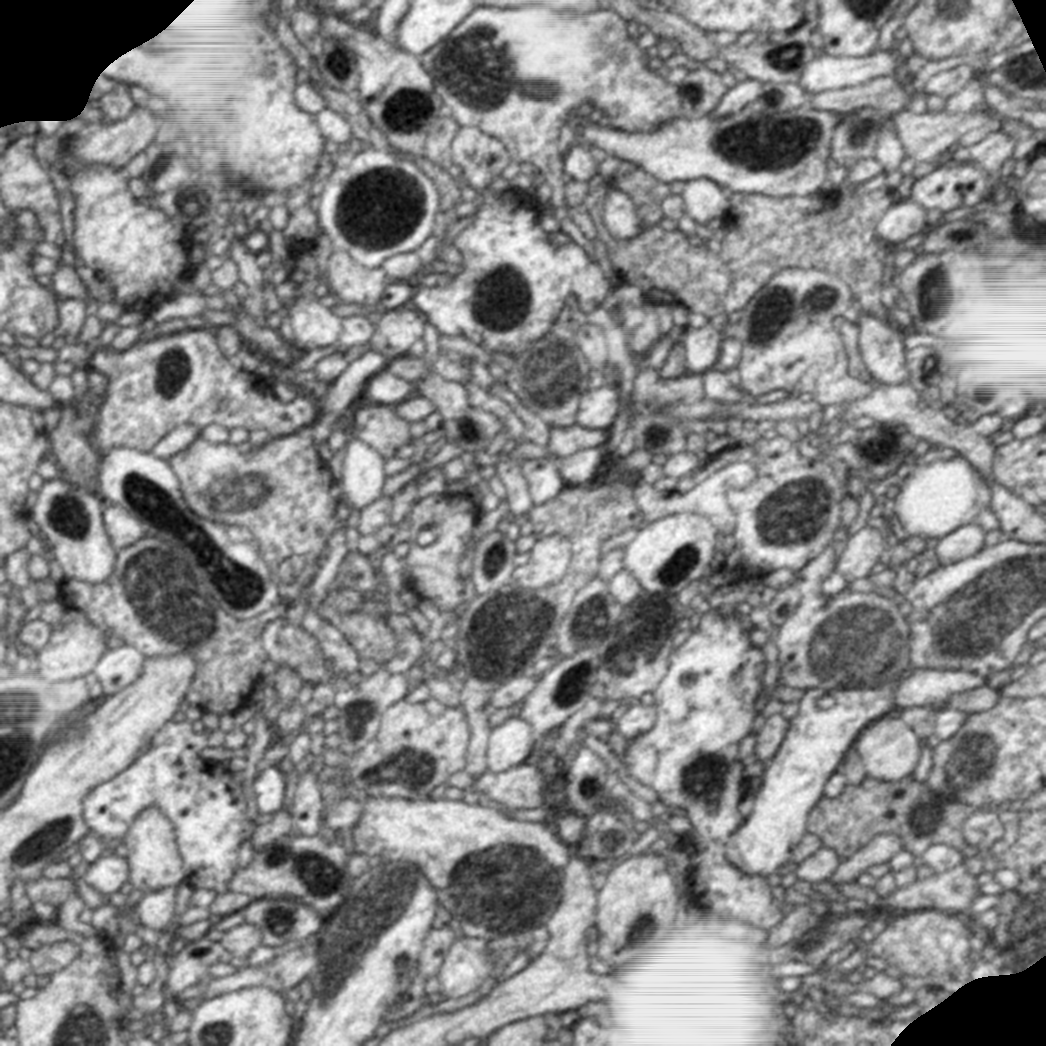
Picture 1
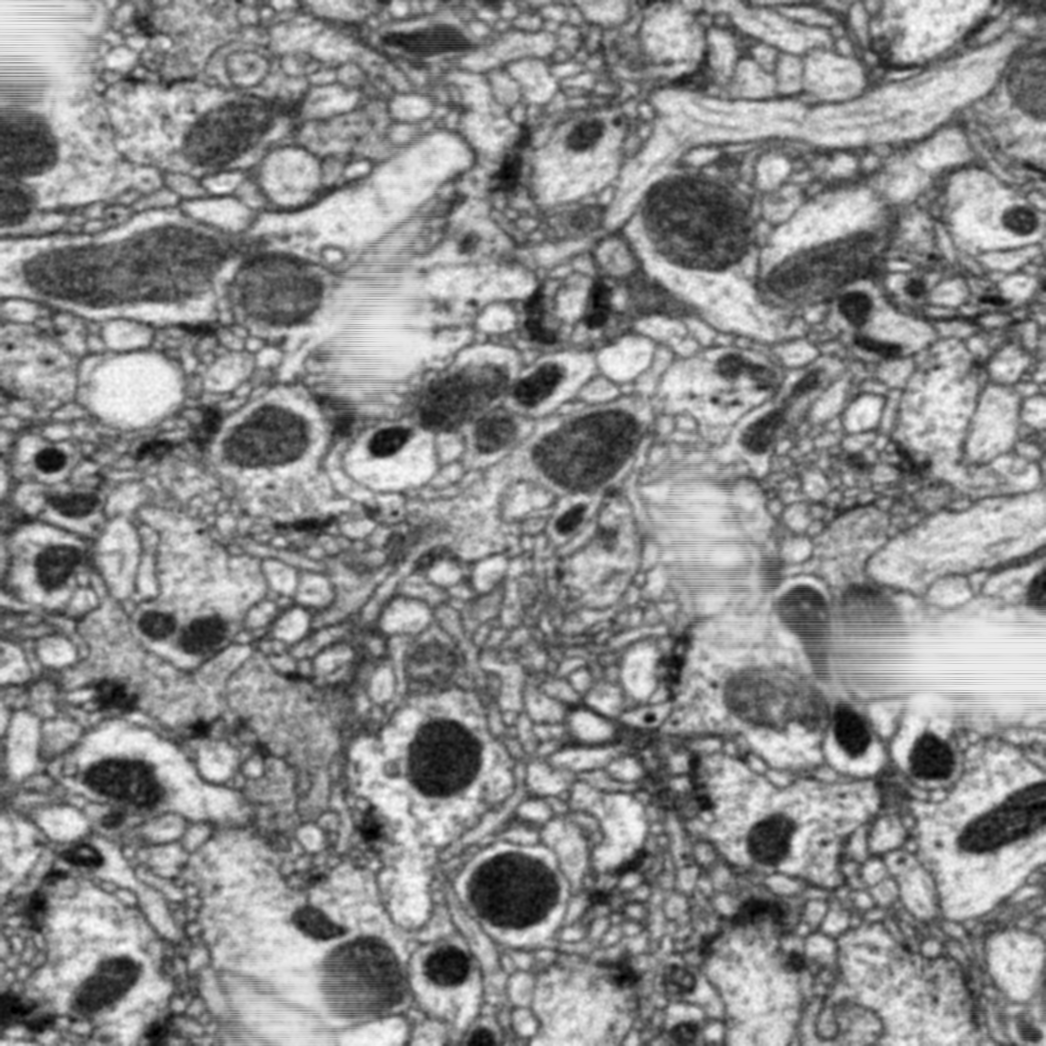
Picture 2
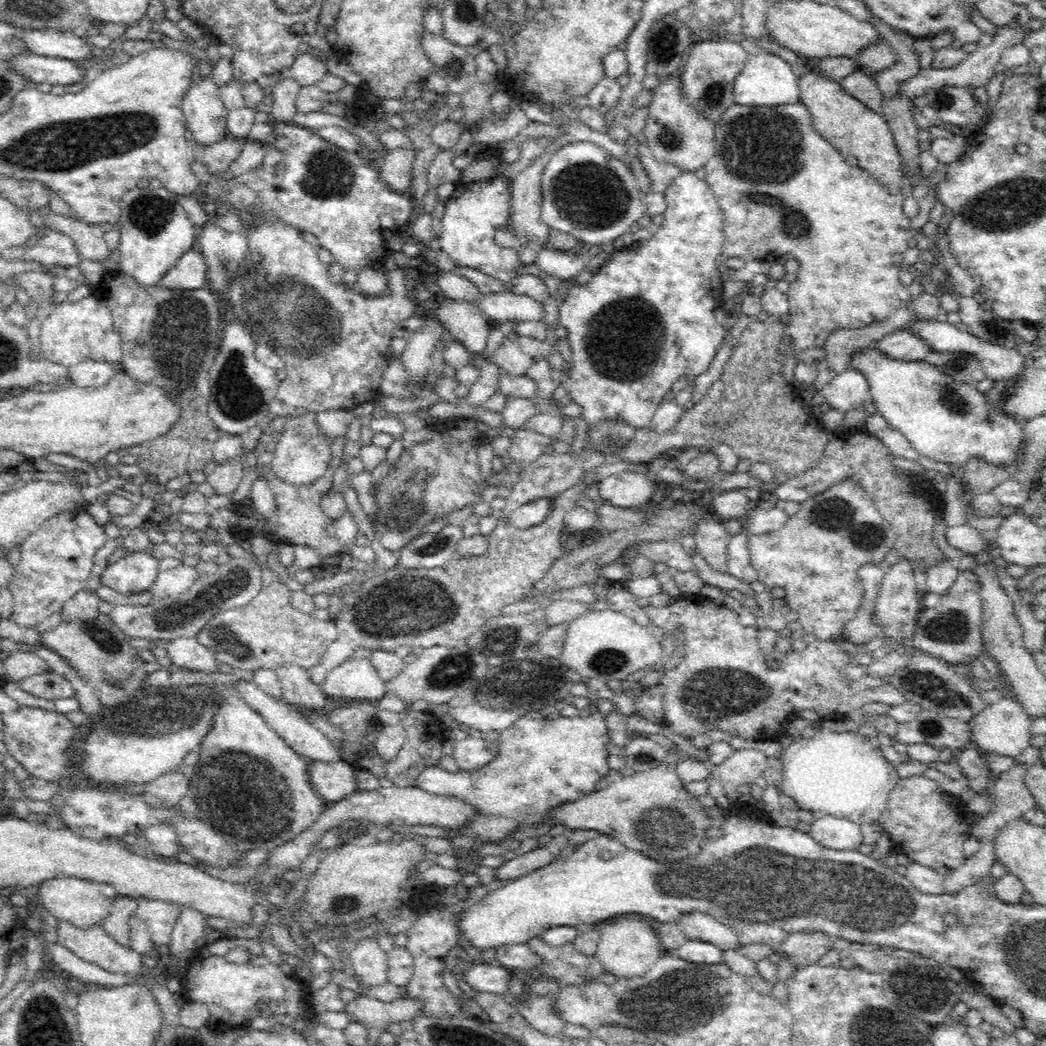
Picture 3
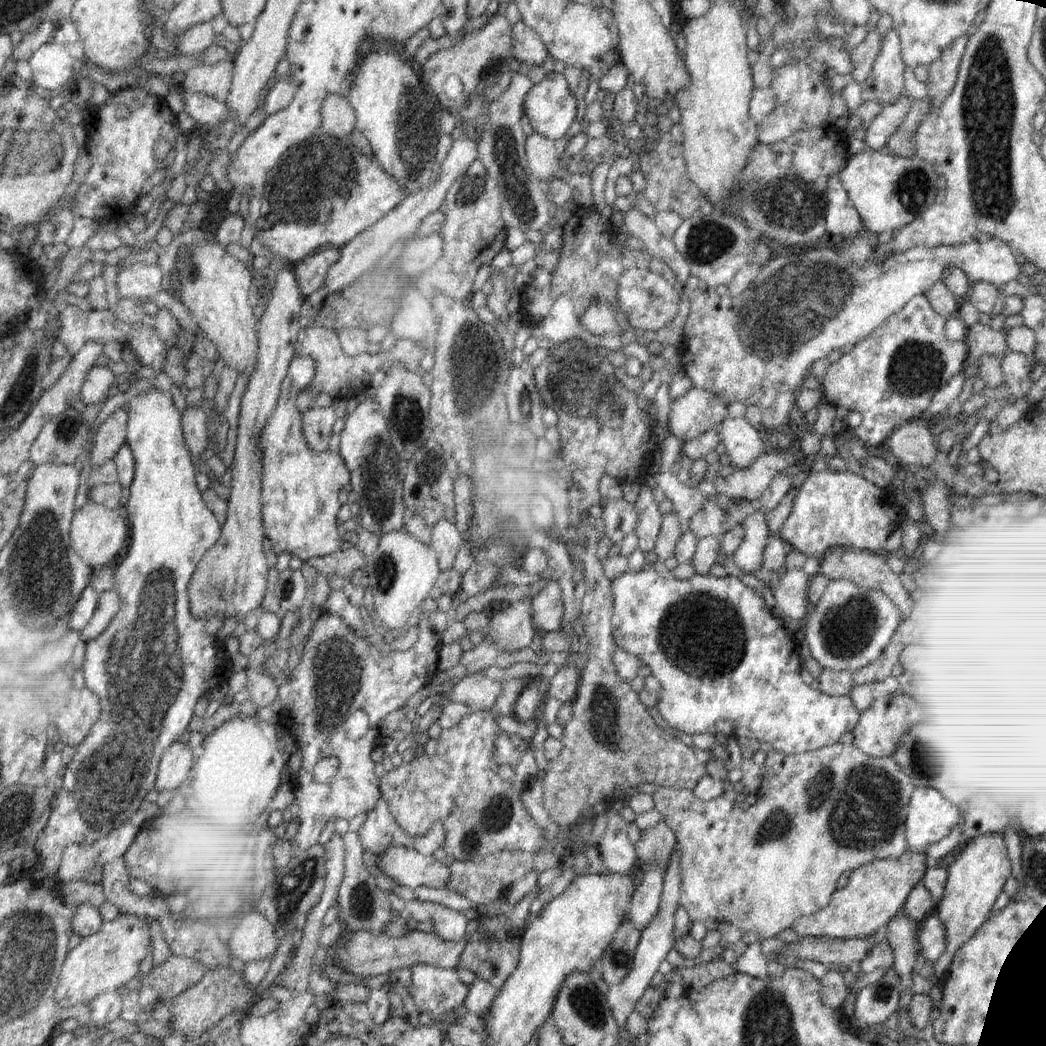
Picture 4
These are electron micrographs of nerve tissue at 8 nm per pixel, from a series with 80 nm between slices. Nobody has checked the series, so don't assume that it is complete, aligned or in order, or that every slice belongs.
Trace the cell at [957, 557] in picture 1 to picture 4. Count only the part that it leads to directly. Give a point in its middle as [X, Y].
[173, 768]

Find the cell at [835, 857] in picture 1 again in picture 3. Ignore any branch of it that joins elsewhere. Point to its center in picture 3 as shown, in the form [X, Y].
[485, 978]

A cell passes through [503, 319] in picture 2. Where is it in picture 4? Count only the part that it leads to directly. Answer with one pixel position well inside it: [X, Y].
[318, 422]

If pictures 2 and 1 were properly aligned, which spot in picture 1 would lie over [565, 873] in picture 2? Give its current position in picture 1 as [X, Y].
[338, 246]

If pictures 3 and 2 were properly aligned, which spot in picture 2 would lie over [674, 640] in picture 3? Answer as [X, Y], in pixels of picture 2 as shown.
[323, 483]

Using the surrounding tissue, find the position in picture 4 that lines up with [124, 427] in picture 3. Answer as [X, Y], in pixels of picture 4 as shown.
[696, 128]

